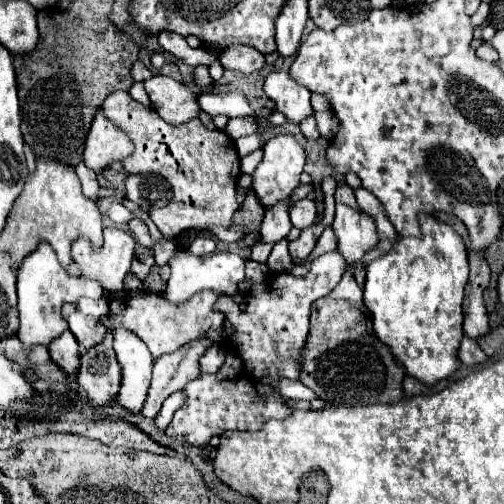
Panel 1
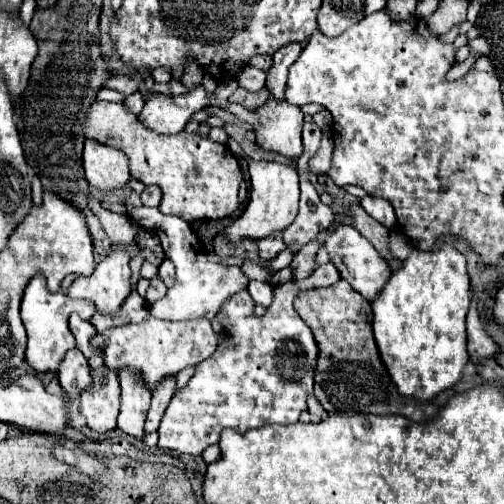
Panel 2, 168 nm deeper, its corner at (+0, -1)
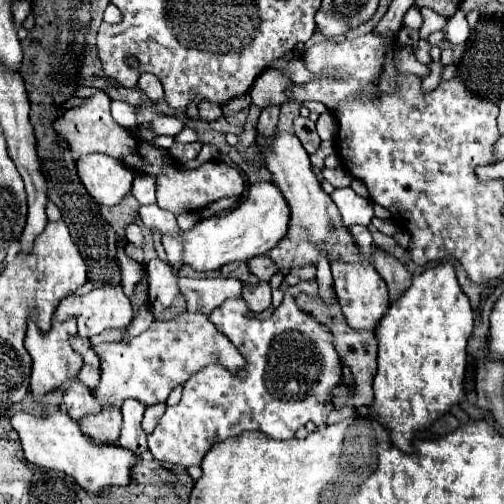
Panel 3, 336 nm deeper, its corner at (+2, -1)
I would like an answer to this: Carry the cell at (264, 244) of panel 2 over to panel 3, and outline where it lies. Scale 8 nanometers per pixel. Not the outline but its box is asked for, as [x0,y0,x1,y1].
[247,255,277,281]

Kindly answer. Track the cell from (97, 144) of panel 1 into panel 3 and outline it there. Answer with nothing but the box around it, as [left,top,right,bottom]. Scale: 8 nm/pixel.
[77,153,135,205]

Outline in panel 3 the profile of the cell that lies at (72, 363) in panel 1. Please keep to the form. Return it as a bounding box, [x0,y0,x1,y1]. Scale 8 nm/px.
[63,377,101,421]

